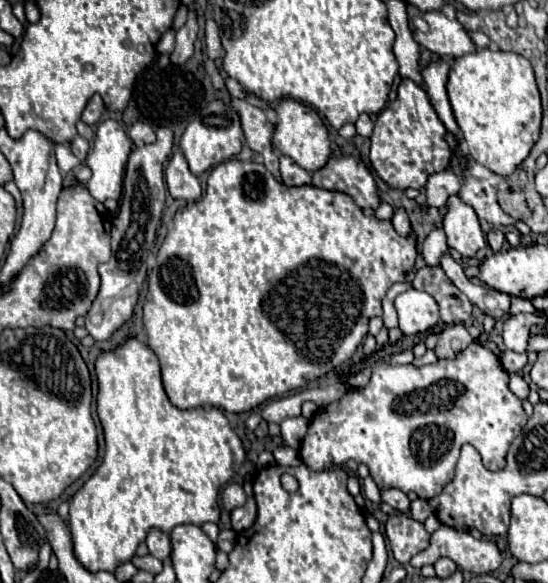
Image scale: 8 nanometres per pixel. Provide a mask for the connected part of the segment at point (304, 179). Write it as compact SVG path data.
M281 155L279 163L281 163L279 171L281 171L285 185L307 185L307 183L311 183L311 173L301 169L293 159Z

